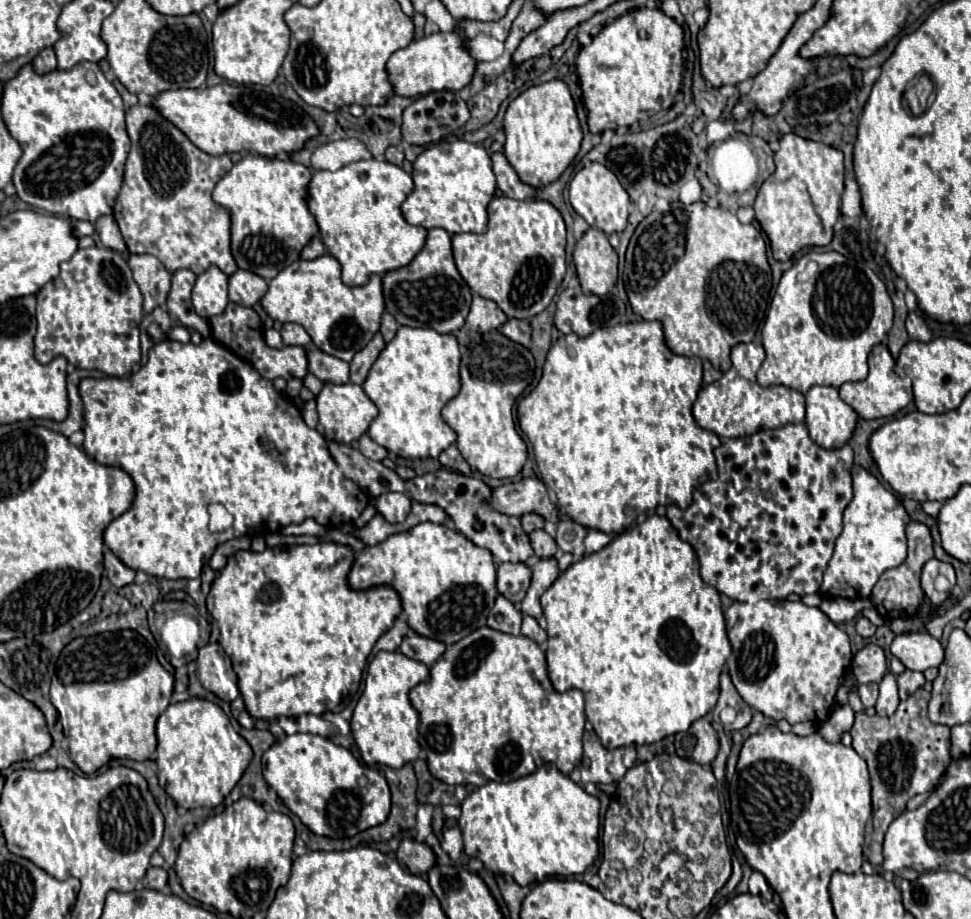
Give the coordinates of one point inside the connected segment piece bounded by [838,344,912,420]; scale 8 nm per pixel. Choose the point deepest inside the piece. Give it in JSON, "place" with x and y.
{"place":[882,393]}

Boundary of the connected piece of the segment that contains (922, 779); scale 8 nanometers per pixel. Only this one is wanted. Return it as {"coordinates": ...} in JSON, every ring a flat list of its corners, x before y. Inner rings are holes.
{"coordinates":[[924,688,916,690,908,700,900,702,892,716,868,716,856,712,856,720,850,728,852,748,868,762,872,780,872,822,874,834,872,844,866,848,864,858,878,866,882,864,882,838,890,822,906,810,906,802,916,796,930,792,950,764,950,728,928,720,928,700,930,692]]}

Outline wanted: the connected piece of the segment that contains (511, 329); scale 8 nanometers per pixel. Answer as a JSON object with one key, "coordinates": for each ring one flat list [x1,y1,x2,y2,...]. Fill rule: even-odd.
{"coordinates":[[508,320,506,324,502,324,498,328,498,332,502,332,506,338,510,338,512,342,518,342,522,346,528,346,530,340,532,340,532,328,530,328,530,322,524,322,524,320]]}

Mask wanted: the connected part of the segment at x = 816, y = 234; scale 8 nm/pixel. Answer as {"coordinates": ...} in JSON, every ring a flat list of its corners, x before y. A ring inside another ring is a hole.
{"coordinates":[[784,134,780,138,780,150,774,154,776,172,764,180,754,202,756,220,770,240,774,260,784,262,806,246,830,244,844,192,842,160,842,152,824,142,806,140,796,134]]}

